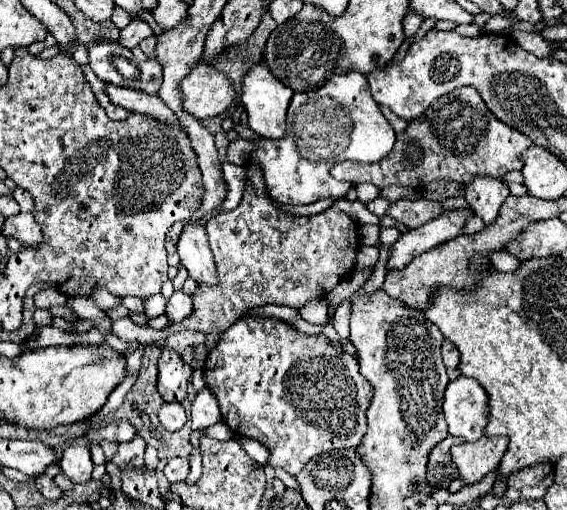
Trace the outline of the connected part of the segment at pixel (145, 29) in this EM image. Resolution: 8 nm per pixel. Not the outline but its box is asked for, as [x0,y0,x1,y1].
[118,17,154,49]

